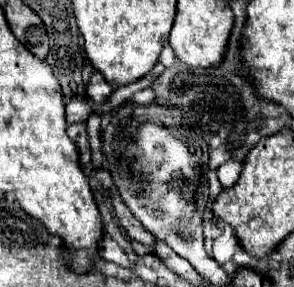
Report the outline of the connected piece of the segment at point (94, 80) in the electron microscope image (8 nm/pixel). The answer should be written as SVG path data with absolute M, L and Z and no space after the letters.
M92 72L88 84L86 84L86 96L96 102L96 104L104 104L108 100L112 92L112 86L104 80L104 76L100 76L100 72Z

